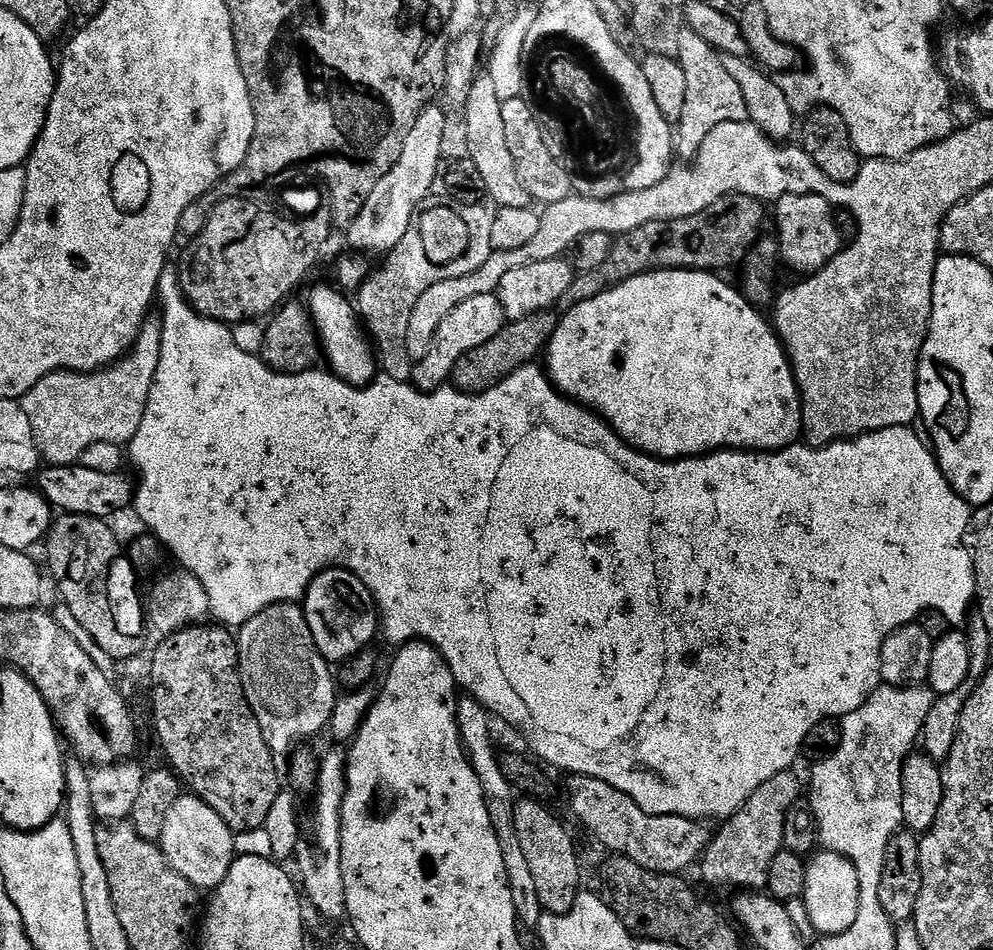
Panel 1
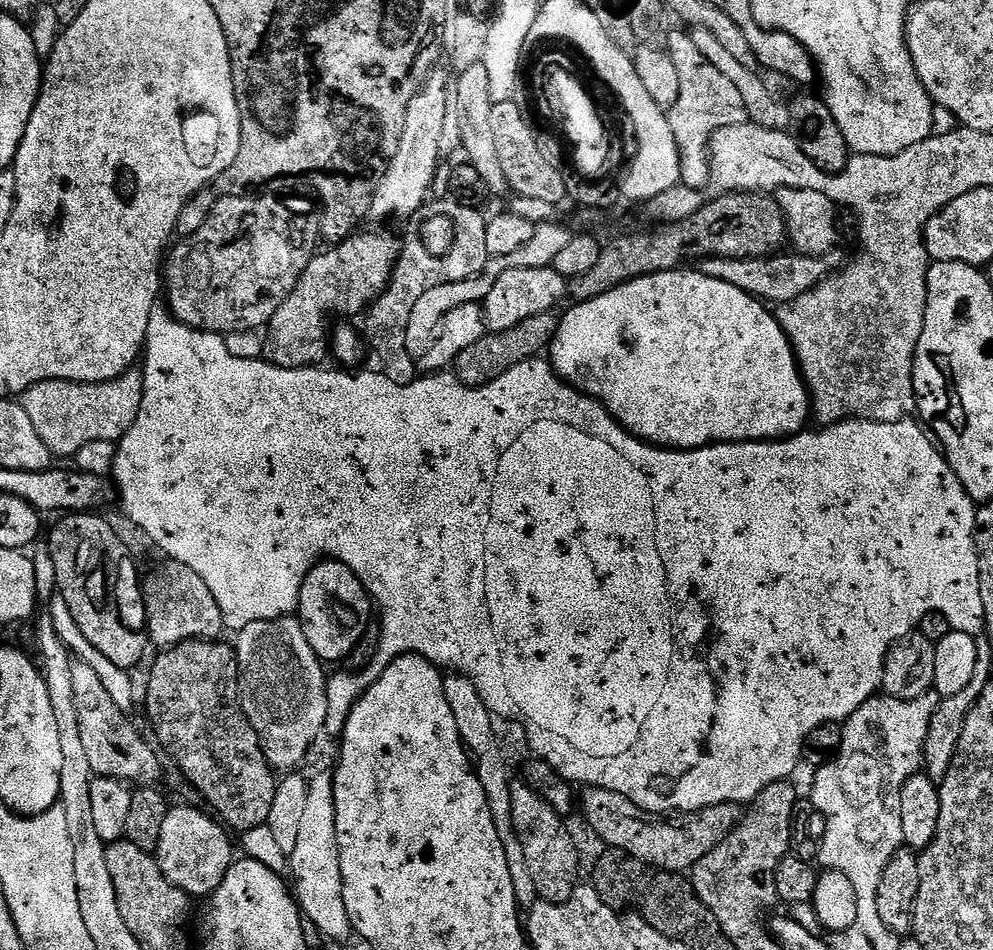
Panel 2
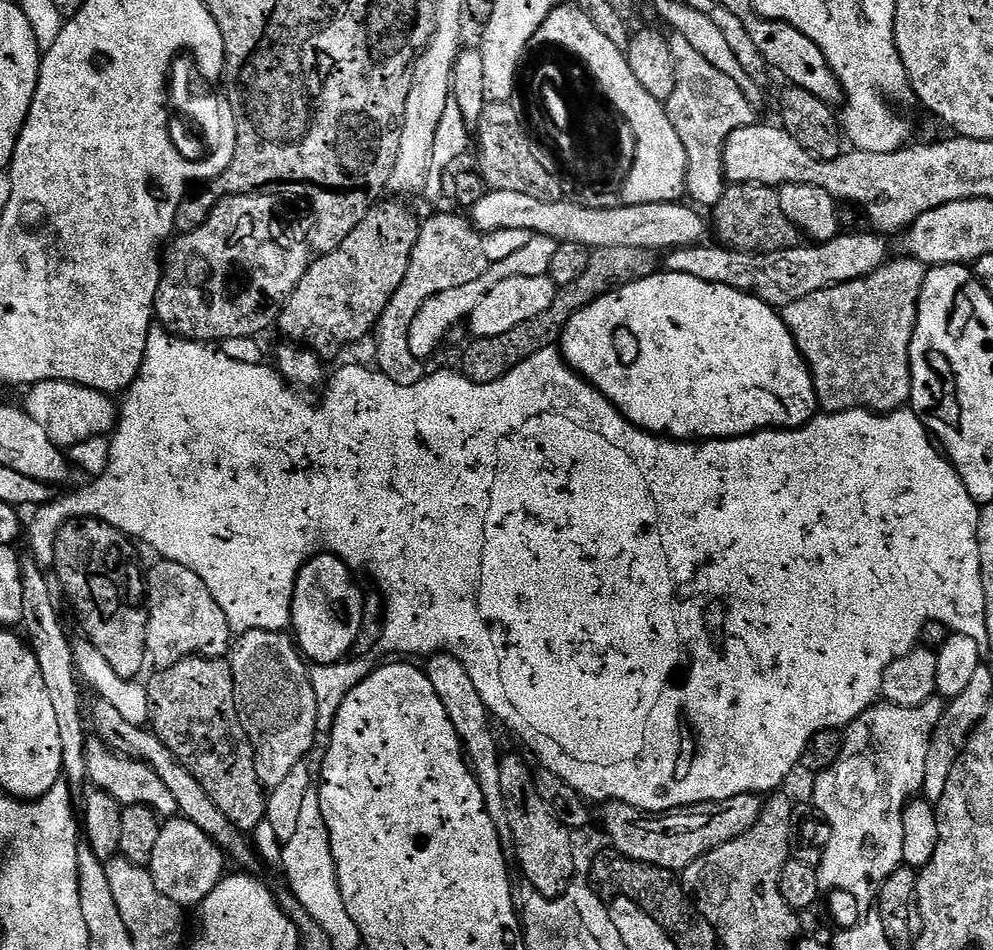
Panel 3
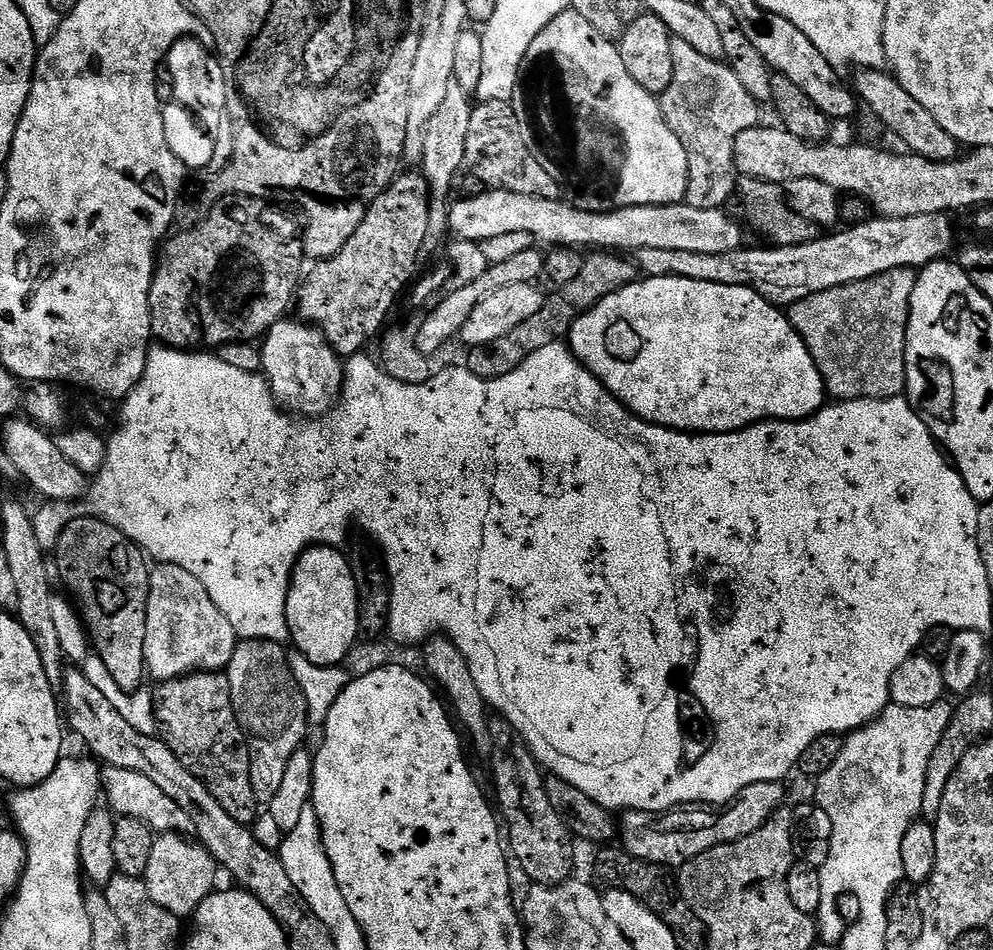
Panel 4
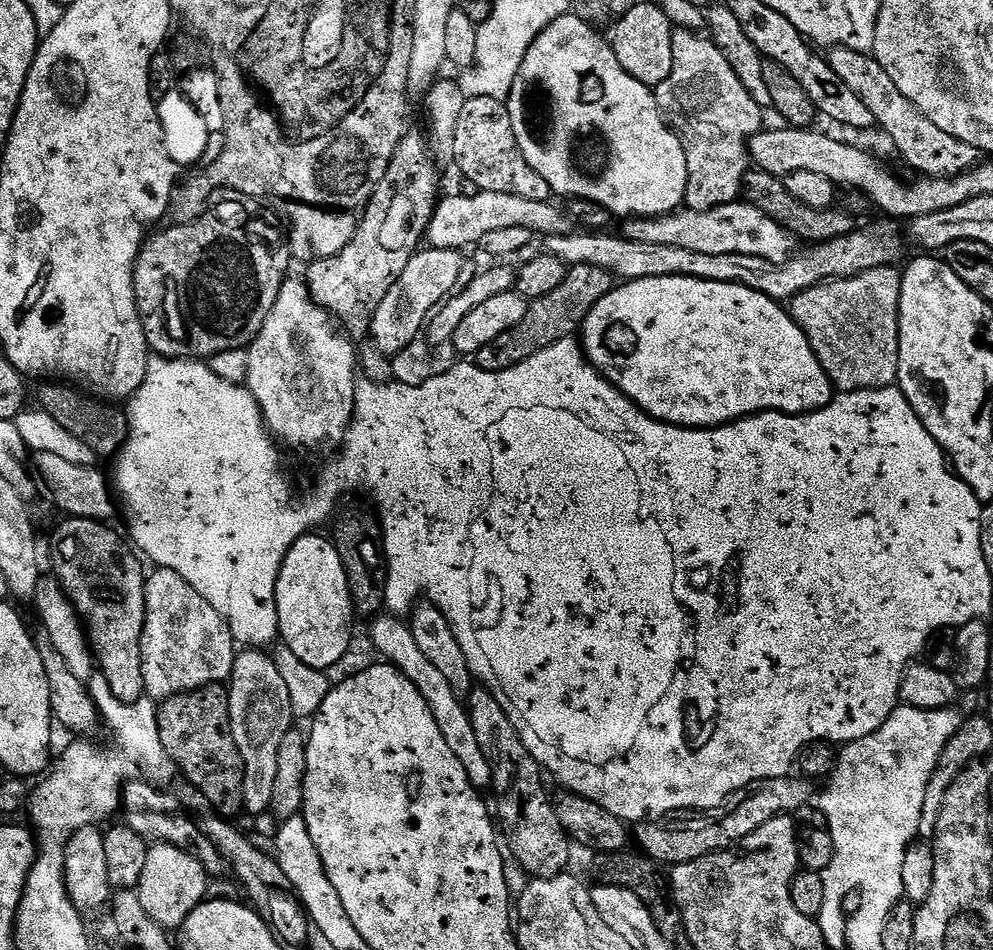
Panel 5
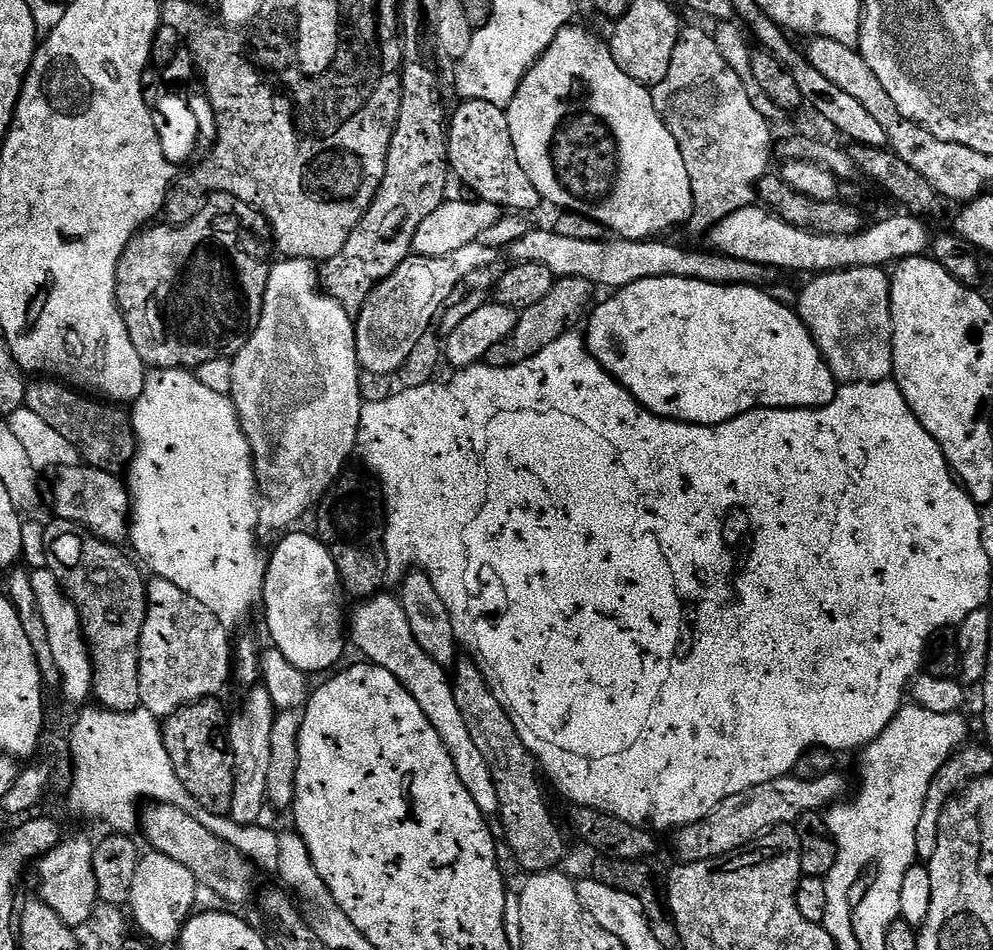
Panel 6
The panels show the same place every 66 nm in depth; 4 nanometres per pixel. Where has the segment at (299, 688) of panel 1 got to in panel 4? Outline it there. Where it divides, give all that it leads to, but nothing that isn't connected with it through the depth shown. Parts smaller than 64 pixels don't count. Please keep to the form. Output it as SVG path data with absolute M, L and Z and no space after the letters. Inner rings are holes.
M248 640L237 643L230 658L226 675L230 682L230 698L238 726L244 735L246 751L250 758L250 786L254 790L257 805L267 806L281 785L286 764L295 751L304 744L304 735L308 732L310 715L304 703L298 682L295 681L293 666L288 665L288 656L272 640Z

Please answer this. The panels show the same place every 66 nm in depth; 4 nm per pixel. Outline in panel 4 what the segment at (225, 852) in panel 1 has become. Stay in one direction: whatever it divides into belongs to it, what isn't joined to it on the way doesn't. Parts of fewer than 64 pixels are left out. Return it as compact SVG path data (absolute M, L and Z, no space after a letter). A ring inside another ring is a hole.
M160 834L153 839L150 866L146 866L142 879L148 896L154 898L158 906L162 906L170 914L188 918L217 887L218 865L216 859L198 842L183 840L182 837L180 834Z

